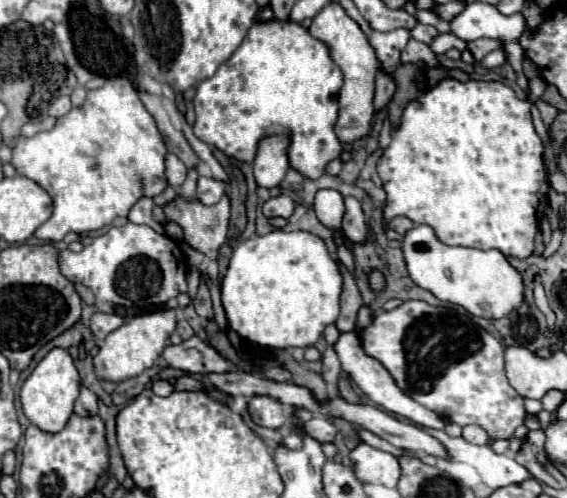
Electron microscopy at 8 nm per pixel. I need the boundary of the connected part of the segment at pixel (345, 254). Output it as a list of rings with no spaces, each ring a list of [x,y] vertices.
[[[336,231],[336,233],[334,233],[334,239],[336,239],[336,243],[338,243],[338,261],[340,261],[350,273],[354,273],[354,257],[352,257],[352,253],[346,249],[342,233]]]

